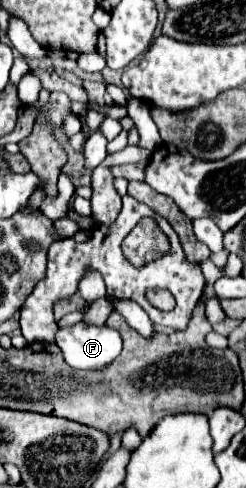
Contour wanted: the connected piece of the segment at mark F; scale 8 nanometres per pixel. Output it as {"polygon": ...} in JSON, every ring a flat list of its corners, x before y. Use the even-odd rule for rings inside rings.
{"polygon":[[78,322,58,328,54,342,62,350,66,364,74,370,104,370,122,350,122,338,116,328]]}

